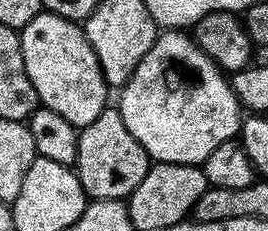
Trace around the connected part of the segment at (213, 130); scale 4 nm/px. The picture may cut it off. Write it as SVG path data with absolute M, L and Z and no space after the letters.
M163 31L156 36L151 49L143 54L142 60L123 86L117 108L129 133L141 143L147 156L154 162L200 166L221 143L232 141L240 134L243 117L228 78L185 34L183 31Z

